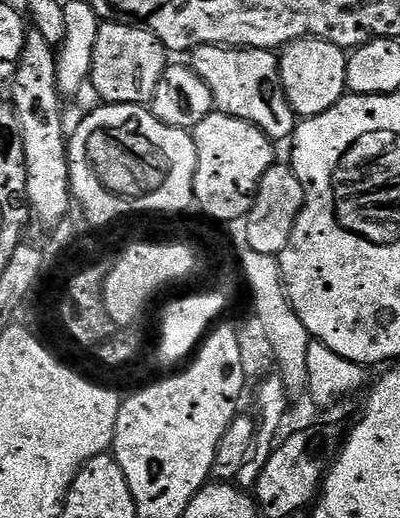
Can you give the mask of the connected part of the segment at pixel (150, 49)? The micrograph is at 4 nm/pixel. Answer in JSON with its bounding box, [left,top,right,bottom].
[91,19,167,105]

